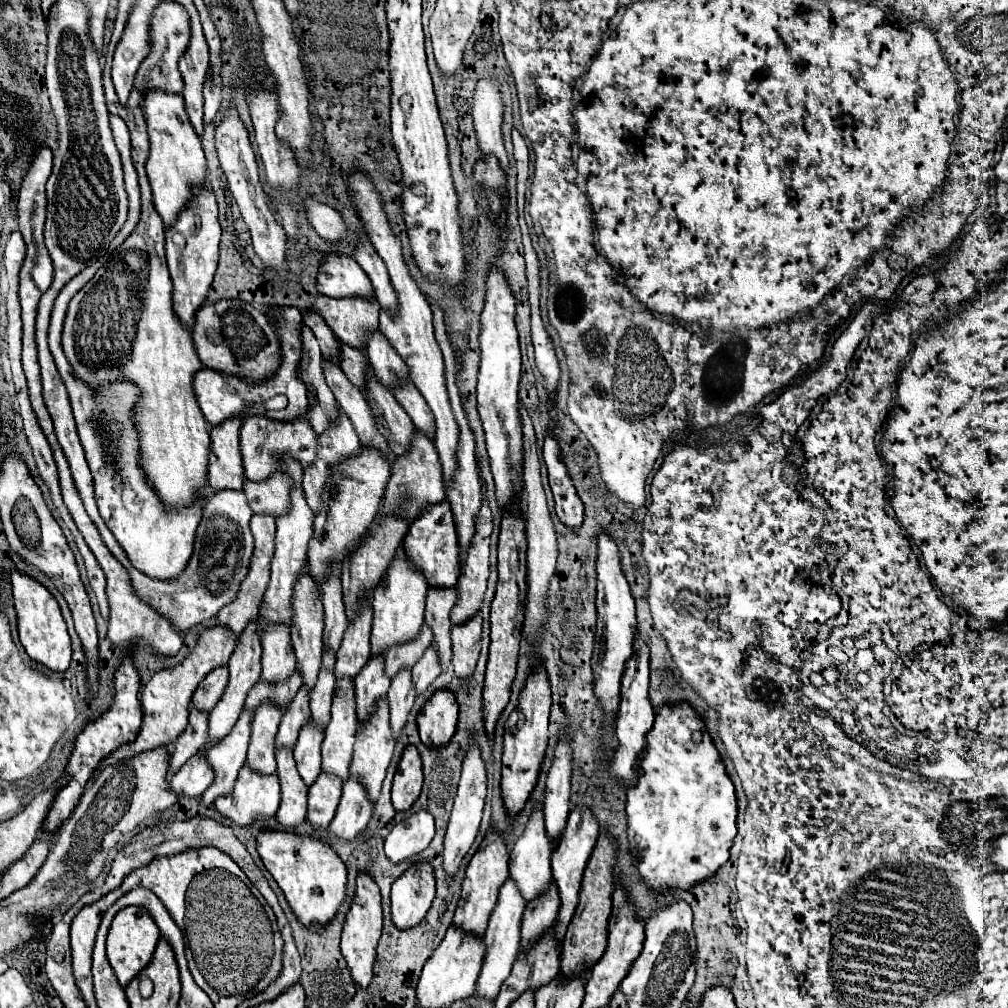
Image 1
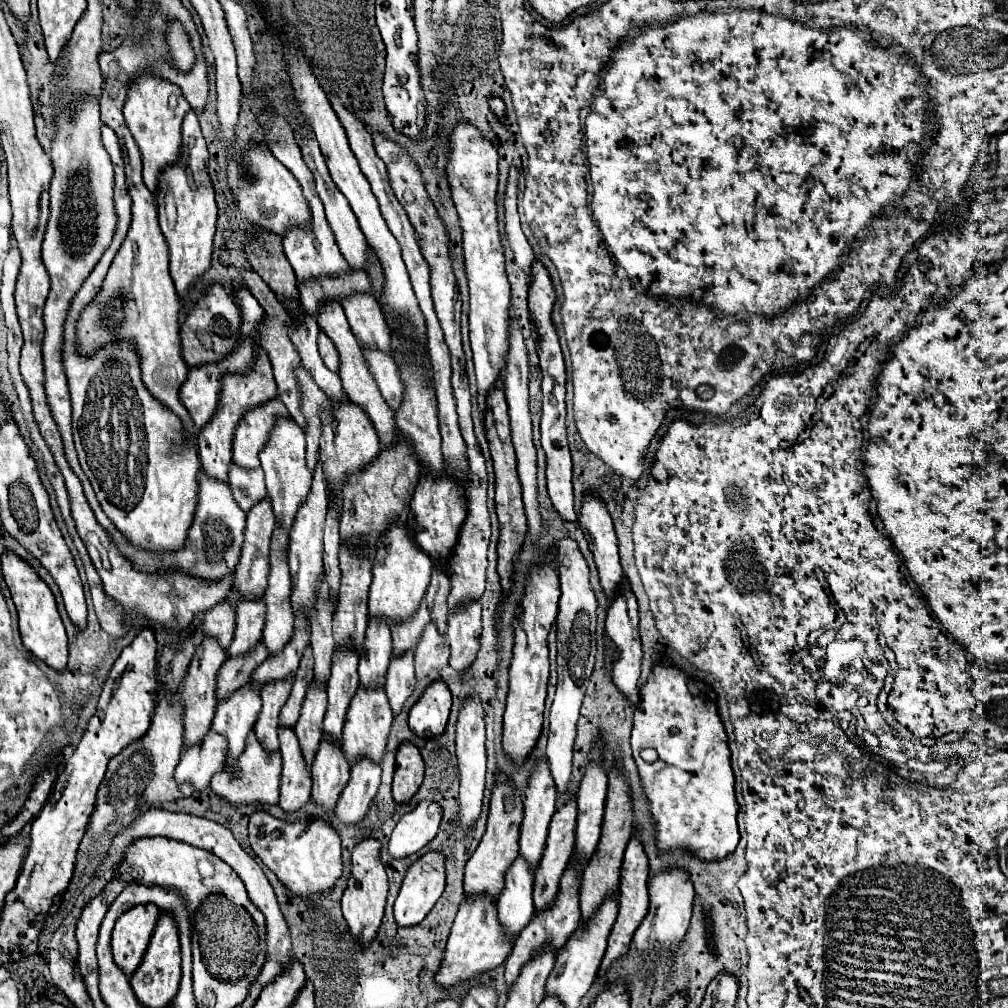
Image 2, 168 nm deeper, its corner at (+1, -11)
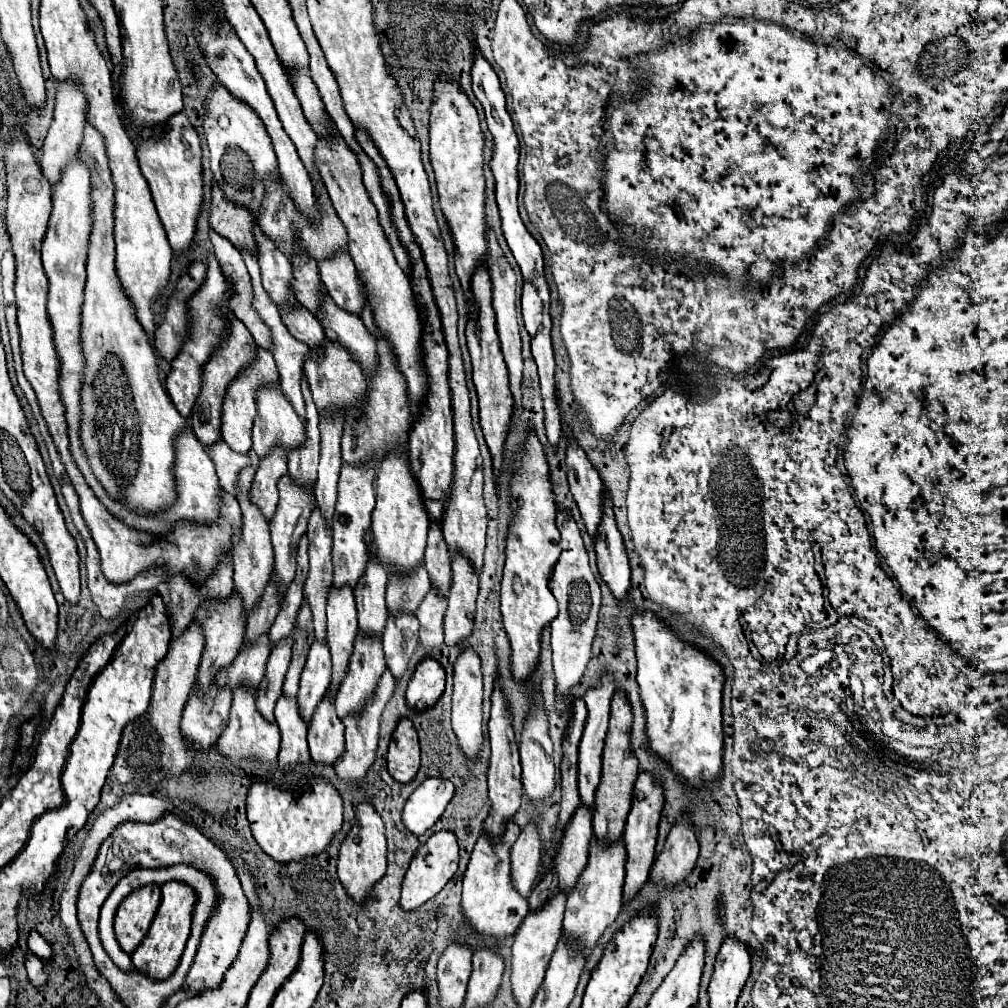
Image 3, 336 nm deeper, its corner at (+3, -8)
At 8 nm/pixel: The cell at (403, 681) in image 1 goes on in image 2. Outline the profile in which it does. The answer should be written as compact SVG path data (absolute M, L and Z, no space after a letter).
M409 652L409 656L401 656L401 660L391 660L389 664L385 692L391 704L393 716L401 712L405 700L413 694L413 688L415 688L415 670L413 670L413 652Z

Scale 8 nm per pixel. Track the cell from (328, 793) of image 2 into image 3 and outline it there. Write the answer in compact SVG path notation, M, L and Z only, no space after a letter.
M325 693L319 707L315 709L309 725L309 749L311 757L321 763L333 765L335 759L345 749L345 737L343 737L343 723L335 713L335 703L331 701L331 693Z

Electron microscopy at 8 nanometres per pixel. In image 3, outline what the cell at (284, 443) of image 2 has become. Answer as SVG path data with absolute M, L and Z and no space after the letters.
M279 381L273 385L263 385L263 389L257 389L255 401L257 401L257 417L253 423L253 449L259 457L265 457L275 445L281 445L285 451L291 451L293 447L299 447L305 441L303 419L295 413L293 405L283 395Z

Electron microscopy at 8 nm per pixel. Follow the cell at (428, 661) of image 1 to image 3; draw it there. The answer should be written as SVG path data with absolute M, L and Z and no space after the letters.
M435 587L429 589L415 615L421 623L421 643L427 647L443 645L443 617L445 617L447 601Z

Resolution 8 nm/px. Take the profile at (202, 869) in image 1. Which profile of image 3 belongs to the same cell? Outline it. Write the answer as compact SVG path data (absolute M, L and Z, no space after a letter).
M165 813L155 823L137 823L137 821L125 821L115 827L115 831L101 843L101 849L97 853L97 859L81 883L79 899L77 899L77 915L81 929L89 941L95 965L109 965L109 955L101 945L97 921L99 921L99 909L107 895L113 891L117 881L123 877L123 871L135 869L135 867L147 867L147 869L159 869L159 867L171 867L177 863L189 863L197 867L199 871L215 877L215 889L219 895L219 907L215 911L215 917L231 917L231 963L237 957L237 951L243 943L247 925L249 925L249 901L241 889L241 883L237 879L237 873L231 865L231 861L225 857L225 853L215 847L195 825L187 823L183 817L175 813Z

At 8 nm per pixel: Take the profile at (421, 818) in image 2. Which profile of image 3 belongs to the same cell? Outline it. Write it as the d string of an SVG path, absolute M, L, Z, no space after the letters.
M427 777L407 799L403 809L403 823L415 835L423 835L441 817L453 799L453 783L439 777Z

